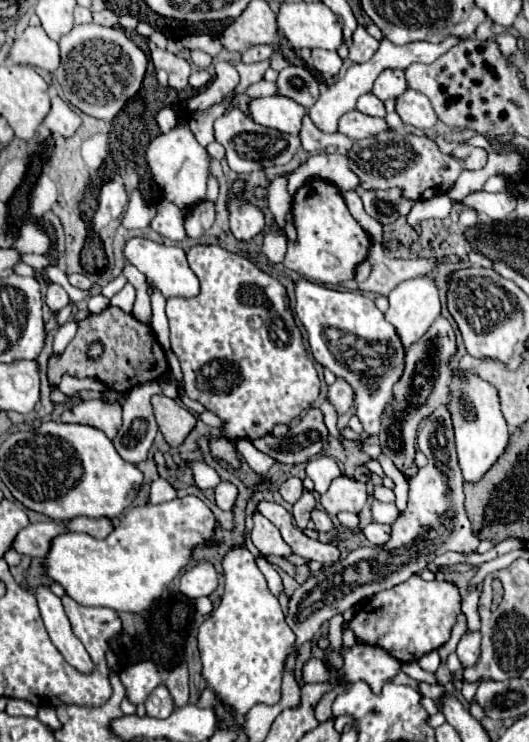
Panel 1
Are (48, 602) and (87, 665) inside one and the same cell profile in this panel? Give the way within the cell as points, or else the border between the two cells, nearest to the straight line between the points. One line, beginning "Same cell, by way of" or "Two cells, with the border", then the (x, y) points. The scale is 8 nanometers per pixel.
Same cell, by way of (58, 612), (81, 664)

